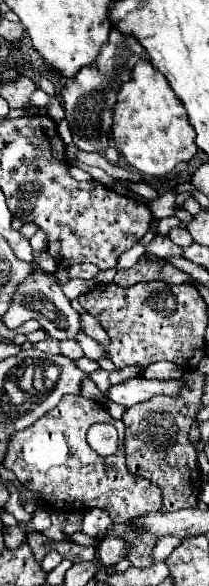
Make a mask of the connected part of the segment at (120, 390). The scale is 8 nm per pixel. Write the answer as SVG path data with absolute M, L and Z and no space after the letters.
M134 377L134 379L126 379L124 383L112 385L108 389L108 399L118 405L132 407L136 403L148 401L150 397L154 397L158 393L170 393L170 397L174 397L174 393L178 393L178 389L182 389L182 379L148 381L144 377Z

